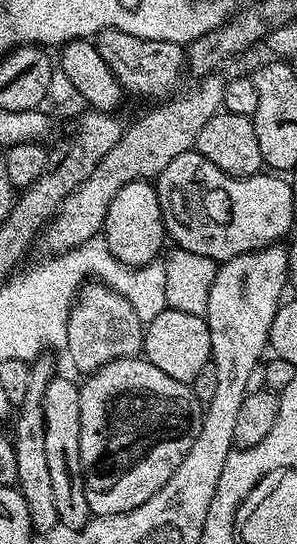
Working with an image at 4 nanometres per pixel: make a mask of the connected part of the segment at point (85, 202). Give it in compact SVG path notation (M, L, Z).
M220 74L205 76L199 81L200 92L192 92L189 96L177 95L172 98L177 100L157 103L160 104L157 108L150 109L133 124L129 123L122 138L118 138L114 150L102 158L94 174L90 174L90 178L86 178L80 188L75 188L65 198L59 212L44 229L42 241L48 254L68 252L92 236L101 235L106 222L106 210L110 210L110 202L114 202L114 194L118 194L122 186L135 180L155 181L162 170L166 170L166 166L178 158L178 154L193 151L202 126L206 126L206 122L210 122L210 118L223 109L225 83L225 77L220 77Z

